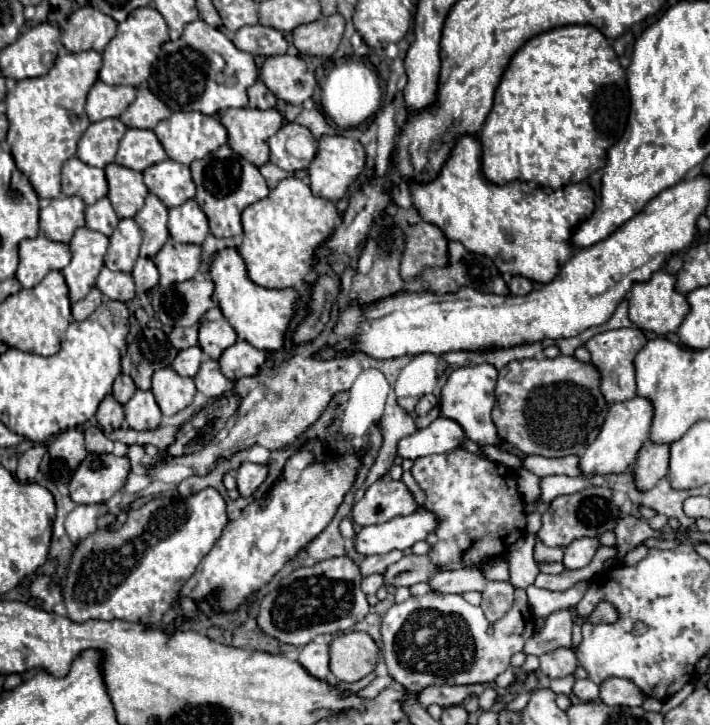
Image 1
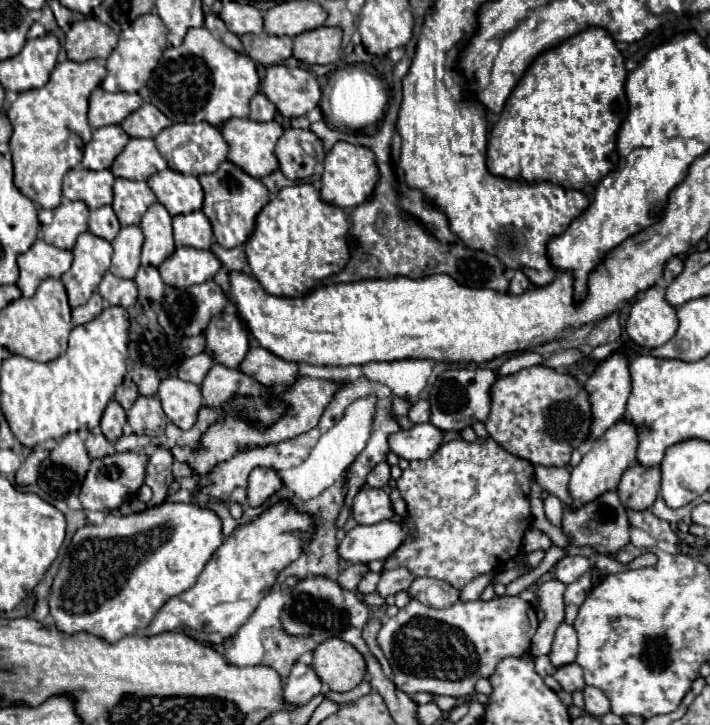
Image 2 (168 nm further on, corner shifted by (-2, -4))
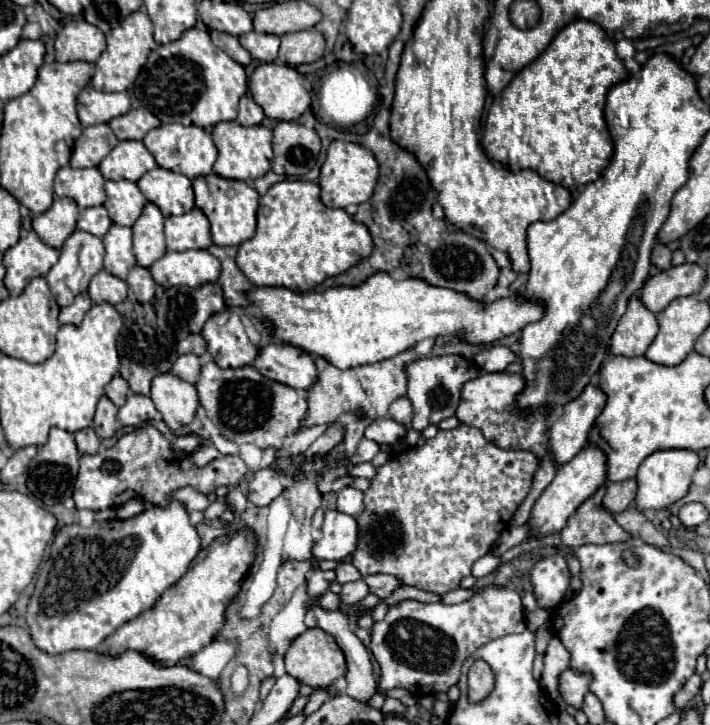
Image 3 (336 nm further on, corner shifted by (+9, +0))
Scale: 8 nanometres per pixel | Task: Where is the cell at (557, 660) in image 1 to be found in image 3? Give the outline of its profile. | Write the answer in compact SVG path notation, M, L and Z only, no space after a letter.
M567 668L559 676L559 694L567 704L581 708L583 696L587 692L589 692L589 678L585 678L585 674L575 674L571 668Z

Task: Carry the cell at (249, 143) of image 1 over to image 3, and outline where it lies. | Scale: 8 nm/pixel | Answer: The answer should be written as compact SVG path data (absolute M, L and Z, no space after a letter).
M219 122L213 126L213 142L219 150L219 156L213 164L213 172L221 174L223 178L237 178L237 180L255 180L271 170L271 130L257 124L257 126L241 126L237 122Z

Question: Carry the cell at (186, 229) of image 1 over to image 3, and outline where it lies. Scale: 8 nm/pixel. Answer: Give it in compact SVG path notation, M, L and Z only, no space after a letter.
M197 208L181 216L167 216L165 238L167 238L167 250L183 252L191 248L209 248L211 246L209 220Z

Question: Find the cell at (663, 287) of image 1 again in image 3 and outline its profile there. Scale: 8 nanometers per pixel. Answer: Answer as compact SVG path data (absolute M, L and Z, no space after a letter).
M631 298L627 312L619 318L611 336L611 352L619 356L643 356L657 332L659 322L655 314L641 302L641 298Z

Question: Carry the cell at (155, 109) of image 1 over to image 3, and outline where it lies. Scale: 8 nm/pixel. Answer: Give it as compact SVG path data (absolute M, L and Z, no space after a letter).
M137 108L113 118L109 126L119 140L143 140L149 130L159 126L159 118L153 116L147 108Z

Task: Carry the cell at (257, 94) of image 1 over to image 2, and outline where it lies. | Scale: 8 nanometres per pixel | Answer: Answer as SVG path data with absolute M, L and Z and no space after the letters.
M258 92L252 100L250 100L250 120L256 120L256 122L270 122L276 114L276 106L262 94Z

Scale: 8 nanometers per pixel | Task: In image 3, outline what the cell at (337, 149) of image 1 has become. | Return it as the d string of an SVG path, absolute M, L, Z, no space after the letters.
M333 140L327 148L327 156L319 174L321 202L329 208L347 208L349 204L361 204L371 198L377 182L377 174L379 174L377 160L369 150L353 142Z

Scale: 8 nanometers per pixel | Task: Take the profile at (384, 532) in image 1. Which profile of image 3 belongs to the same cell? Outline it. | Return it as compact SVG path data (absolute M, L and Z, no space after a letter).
M325 510L323 540L313 546L313 556L317 560L341 560L355 552L359 542L357 520L339 510Z

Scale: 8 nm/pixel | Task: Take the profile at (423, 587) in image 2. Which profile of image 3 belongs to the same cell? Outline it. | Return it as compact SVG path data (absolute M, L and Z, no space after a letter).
M373 574L373 576L367 576L365 582L369 582L369 588L373 594L377 594L381 600L389 598L397 588L403 586L403 582L395 576L389 576L389 574Z

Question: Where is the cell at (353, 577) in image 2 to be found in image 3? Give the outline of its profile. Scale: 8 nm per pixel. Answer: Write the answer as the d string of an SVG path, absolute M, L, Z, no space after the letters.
M315 570L311 580L309 580L309 586L307 586L307 594L313 598L313 596L319 596L323 592L329 590L329 586L335 582L335 572L333 570Z

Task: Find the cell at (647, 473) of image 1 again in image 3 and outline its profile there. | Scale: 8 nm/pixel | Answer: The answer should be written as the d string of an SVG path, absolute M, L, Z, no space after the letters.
M629 478L625 482L607 482L607 494L603 498L603 506L611 512L623 512L635 502L637 496L637 480Z

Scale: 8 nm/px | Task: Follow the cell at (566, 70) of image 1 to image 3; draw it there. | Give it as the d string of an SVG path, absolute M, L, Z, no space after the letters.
M585 20L571 22L553 38L549 48L537 60L517 72L505 90L495 98L481 136L483 152L487 158L507 166L513 172L535 170L541 178L565 188L597 180L613 156L613 140L603 116L605 96L611 86L627 76L629 72L617 58L615 42L605 34L605 30L601 30L601 26Z

